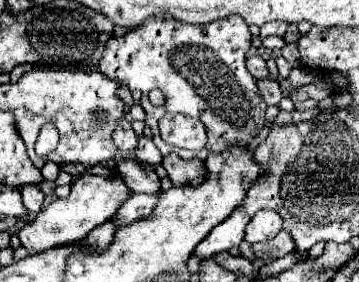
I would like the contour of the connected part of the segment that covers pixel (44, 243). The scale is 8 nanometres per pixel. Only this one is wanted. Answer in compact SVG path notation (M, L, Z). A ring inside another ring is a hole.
M84 173L76 177L76 181L72 183L72 191L66 199L56 199L54 203L50 203L50 207L40 211L32 221L28 221L20 229L18 237L22 241L22 247L26 247L28 251L42 253L52 247L82 241L94 227L106 223L128 197L130 197L130 189L126 187L124 179L118 173L114 173L112 177L98 177Z

